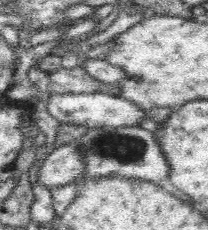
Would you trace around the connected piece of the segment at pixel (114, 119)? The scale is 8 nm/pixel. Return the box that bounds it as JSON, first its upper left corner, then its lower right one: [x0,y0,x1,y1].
[48,93,148,128]

